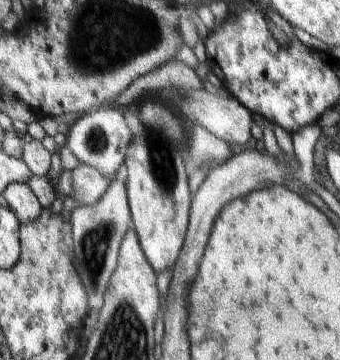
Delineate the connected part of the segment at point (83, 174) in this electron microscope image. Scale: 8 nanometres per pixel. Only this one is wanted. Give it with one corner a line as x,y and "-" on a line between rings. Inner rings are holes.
79,163
71,171
71,196
80,207
92,206
94,202
98,202
110,186
110,180
106,180
98,170
86,164

